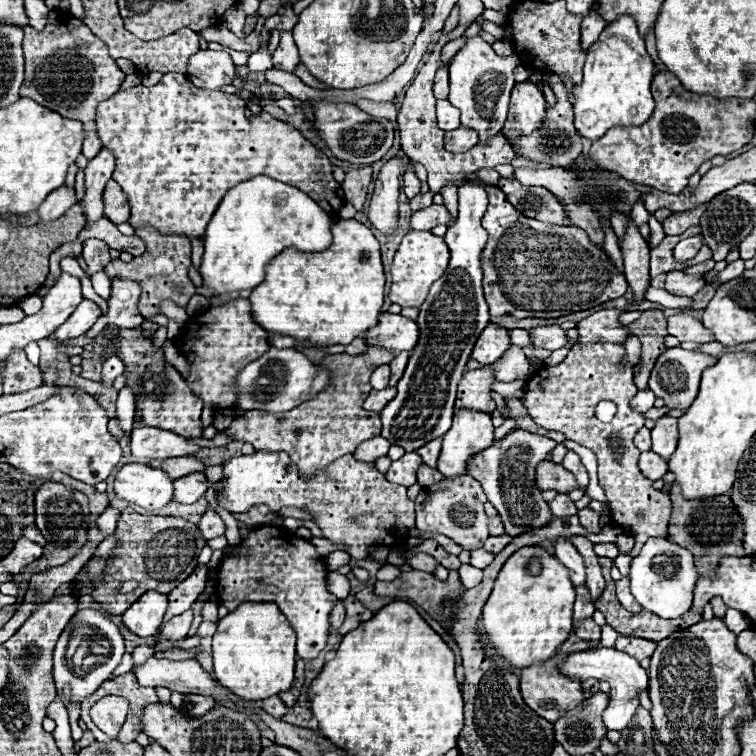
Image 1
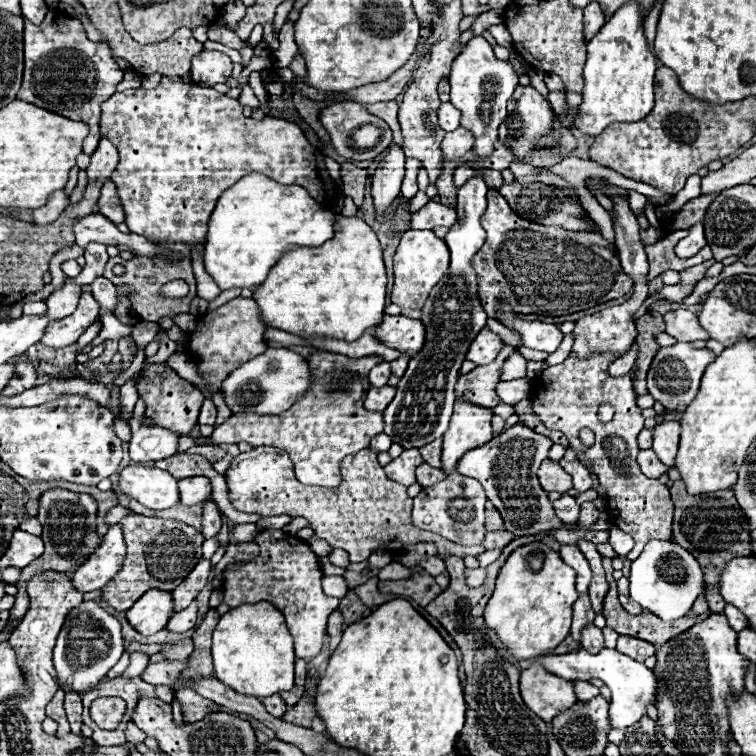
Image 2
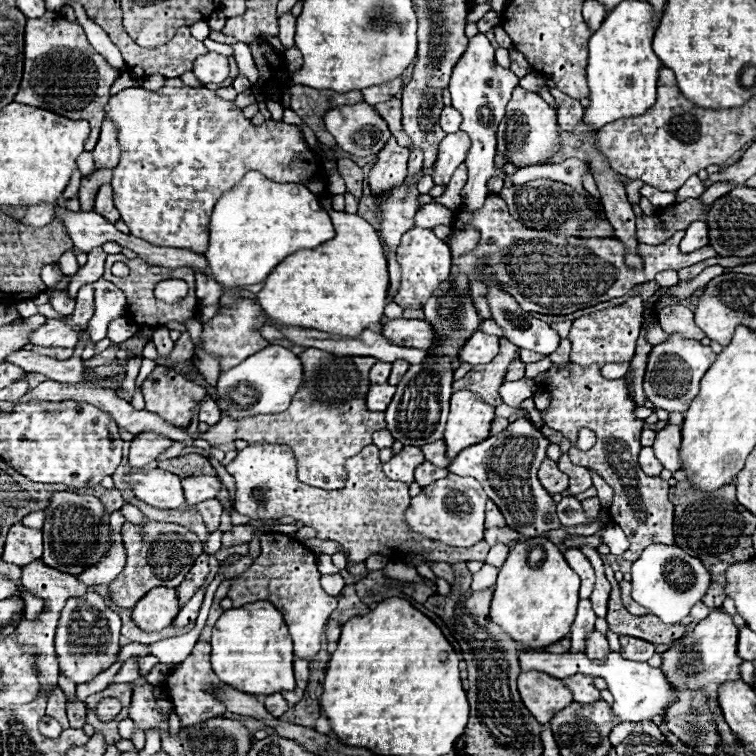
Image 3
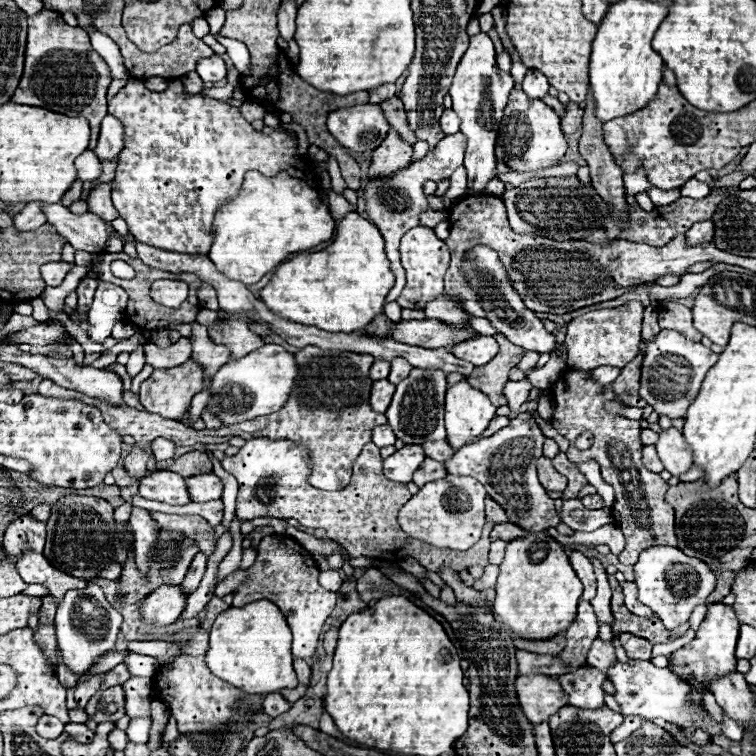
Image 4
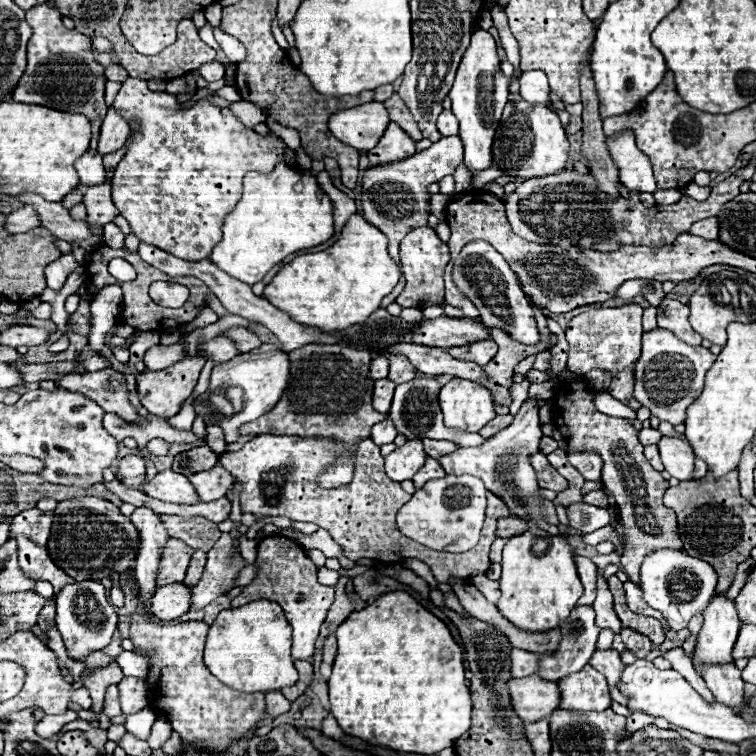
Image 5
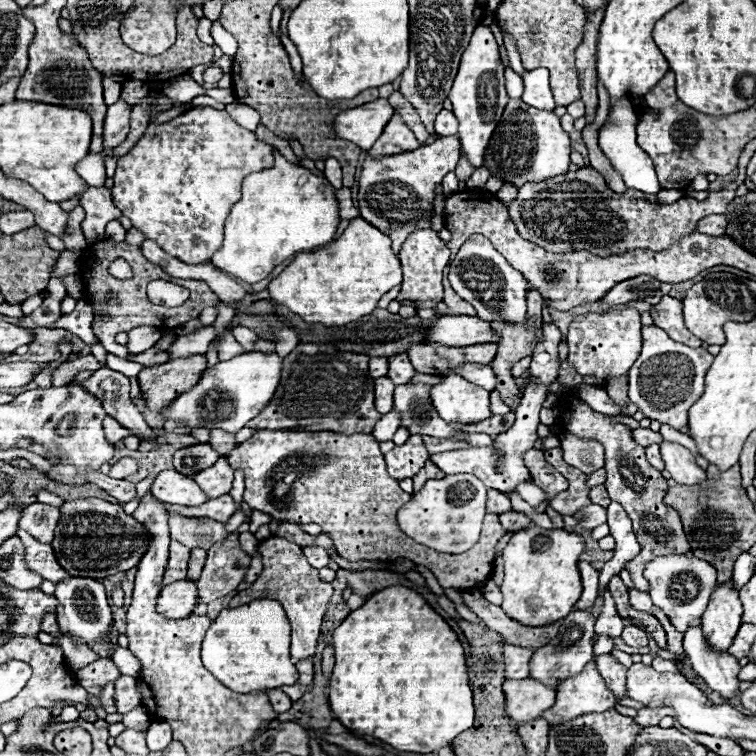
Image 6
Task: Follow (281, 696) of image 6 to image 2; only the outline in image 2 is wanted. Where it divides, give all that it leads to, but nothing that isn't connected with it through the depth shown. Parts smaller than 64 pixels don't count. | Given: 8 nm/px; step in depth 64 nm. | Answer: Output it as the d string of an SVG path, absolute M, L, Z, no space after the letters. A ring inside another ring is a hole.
M272 694L272 696L264 698L262 704L264 704L266 710L268 710L272 716L276 716L276 718L282 718L282 716L286 714L286 710L288 710L288 706L286 706L284 700L280 698L280 694Z

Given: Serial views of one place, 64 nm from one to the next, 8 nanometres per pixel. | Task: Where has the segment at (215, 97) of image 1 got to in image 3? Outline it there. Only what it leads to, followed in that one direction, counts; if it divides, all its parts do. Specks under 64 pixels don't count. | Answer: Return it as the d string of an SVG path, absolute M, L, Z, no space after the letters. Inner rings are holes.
M166 78L166 84L158 90L158 92L148 92L144 88L126 88L122 92L118 92L116 96L110 98L110 102L106 104L106 118L110 118L116 126L118 126L118 142L122 148L122 156L120 156L120 164L114 168L114 178L112 178L112 188L114 188L114 206L118 208L122 220L128 224L130 234L154 244L154 246L166 246L166 248L186 248L192 250L196 254L204 254L208 250L208 224L210 224L210 214L214 208L214 202L222 198L224 192L232 190L236 186L236 182L250 170L260 170L266 178L276 180L276 182L300 182L306 188L310 188L310 192L314 192L316 196L326 196L328 194L328 174L322 168L322 162L316 158L316 154L310 150L310 146L302 140L300 130L294 124L284 124L284 122L264 122L262 126L254 126L248 118L244 118L244 114L238 106L234 106L234 102L226 102L222 98L218 98L214 94L214 90L208 88L190 88L184 86L180 82L180 78Z

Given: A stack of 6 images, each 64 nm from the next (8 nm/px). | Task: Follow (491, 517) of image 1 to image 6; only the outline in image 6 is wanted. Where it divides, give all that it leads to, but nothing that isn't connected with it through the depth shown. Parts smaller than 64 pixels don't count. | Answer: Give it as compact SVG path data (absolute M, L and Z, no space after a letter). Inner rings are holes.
M488 488L488 504L486 504L486 512L494 512L494 514L502 514L510 510L510 500L506 494L500 494L498 490Z

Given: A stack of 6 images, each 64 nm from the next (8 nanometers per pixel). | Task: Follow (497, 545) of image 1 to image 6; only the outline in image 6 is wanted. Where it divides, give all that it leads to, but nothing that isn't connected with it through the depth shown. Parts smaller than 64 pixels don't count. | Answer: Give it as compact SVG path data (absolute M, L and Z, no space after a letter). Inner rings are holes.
M510 510L510 512L500 514L500 522L502 522L502 526L504 526L506 532L518 532L518 530L522 530L522 528L528 528L528 524L530 524L532 520L526 518L526 514L522 514L522 512Z

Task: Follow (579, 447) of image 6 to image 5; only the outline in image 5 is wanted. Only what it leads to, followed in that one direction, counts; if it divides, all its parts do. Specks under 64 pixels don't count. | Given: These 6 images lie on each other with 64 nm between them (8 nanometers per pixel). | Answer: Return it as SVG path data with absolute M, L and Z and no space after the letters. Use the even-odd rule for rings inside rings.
M568 452L568 462L576 466L586 480L598 480L602 470L602 458L594 452Z

